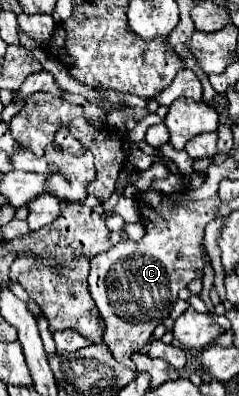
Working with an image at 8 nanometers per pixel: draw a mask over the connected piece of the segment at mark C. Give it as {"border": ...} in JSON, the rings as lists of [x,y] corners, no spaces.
{"border":[[[144,191],[138,197],[142,225],[146,235],[140,241],[122,239],[112,249],[90,259],[88,289],[96,309],[104,321],[102,341],[118,363],[134,369],[132,355],[142,351],[152,337],[152,331],[170,317],[178,291],[192,279],[204,277],[204,227],[216,219],[220,209],[218,197],[174,205],[170,196],[158,191]]]}

